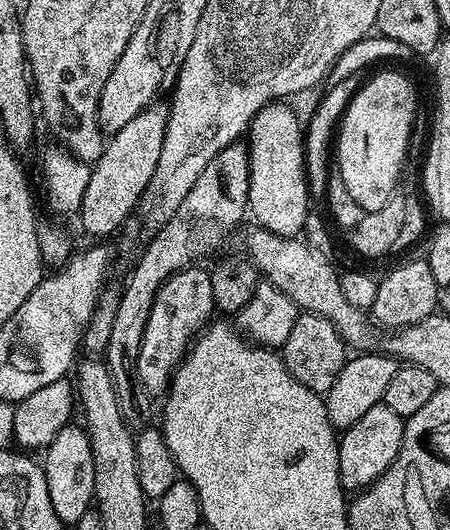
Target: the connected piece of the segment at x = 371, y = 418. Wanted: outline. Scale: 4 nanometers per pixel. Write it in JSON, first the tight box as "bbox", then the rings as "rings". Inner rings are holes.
{"bbox":[337,403,406,491],"rings":[[[382,403],[371,407],[371,411],[366,411],[356,423],[351,423],[351,427],[340,434],[337,450],[342,489],[346,491],[367,489],[385,474],[387,467],[391,467],[391,463],[401,450],[405,423],[406,418],[395,415],[391,407]]]}

